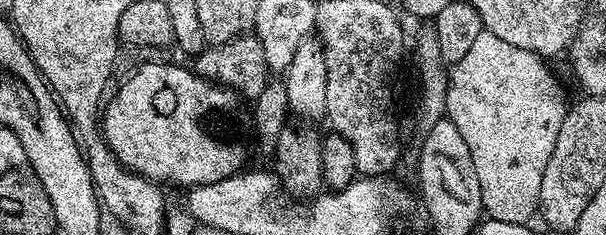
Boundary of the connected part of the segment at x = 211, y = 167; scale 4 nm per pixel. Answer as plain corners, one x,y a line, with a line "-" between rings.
144,63
111,99
102,111
102,134
114,157
135,175
191,189
245,170
248,138
250,141
254,134
249,108
235,91
203,79
189,68

